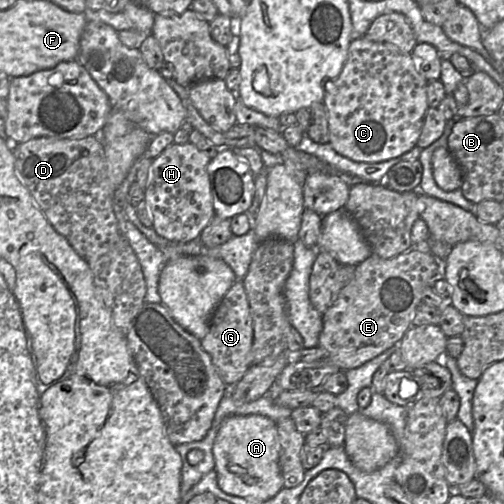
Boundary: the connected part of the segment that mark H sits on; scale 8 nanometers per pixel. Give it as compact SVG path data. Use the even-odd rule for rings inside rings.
M190 142L172 143L152 160L144 200L153 219L153 229L161 237L176 243L200 239L202 231L215 215L206 171L210 160Z

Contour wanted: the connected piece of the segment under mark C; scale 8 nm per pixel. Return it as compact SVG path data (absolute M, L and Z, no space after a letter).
M365 36L352 40L348 48L347 59L339 75L325 85L325 96L323 103L327 109L329 143L333 149L340 155L357 162L378 163L398 157L417 145L419 136L424 124L426 111L428 110L428 101L426 88L429 81L421 76L412 60L411 53L402 52L396 45L389 42L375 42L368 40Z

